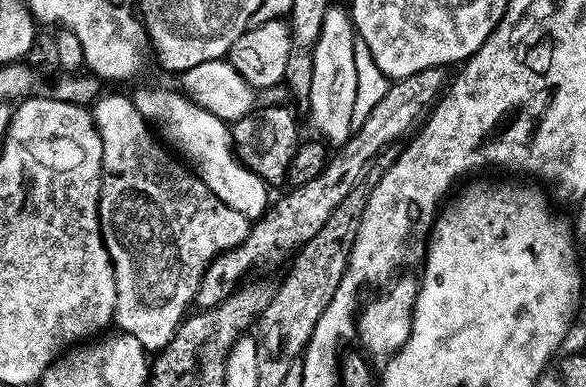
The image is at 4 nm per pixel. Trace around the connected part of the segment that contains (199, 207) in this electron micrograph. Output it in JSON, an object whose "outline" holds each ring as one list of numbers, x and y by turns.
{"outline":[[107,95,97,101,95,118,97,127,101,131,103,161,105,162,105,178,101,189,101,236,105,238,105,248,113,258,113,267,117,271,117,317,115,323,124,334,135,337,135,341,139,341,139,345,143,345,146,352,161,353,166,347,170,347,174,339,177,338,177,332,190,314,191,309,189,309,189,306,198,302,201,293,201,281,205,278,205,274,209,272,209,267,212,266,216,259,220,259,222,255,228,255,230,251,235,251,237,247,241,247,247,242,251,230,251,221,248,217,239,215,237,212,233,212,231,208,228,208,200,180,198,175,193,174,192,170,180,158,174,157,162,146,154,128,142,117,136,102,130,96,128,99,125,95]]}

